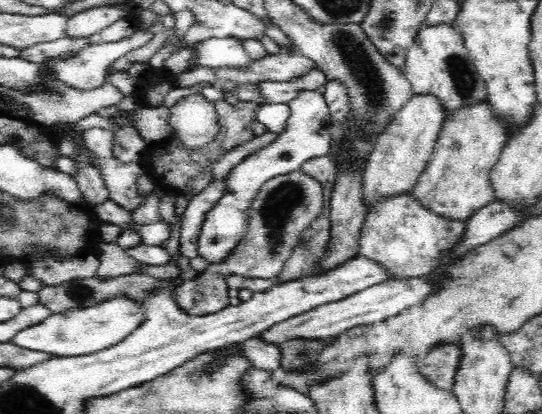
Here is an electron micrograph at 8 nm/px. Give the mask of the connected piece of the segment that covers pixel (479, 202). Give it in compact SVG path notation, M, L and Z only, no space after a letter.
M485 100L476 106L462 107L446 116L433 154L411 192L427 210L432 210L445 218L465 221L469 216L473 216L473 212L481 210L481 206L487 206L489 202L496 199L489 181L490 173L500 159L500 154L510 137L508 126L500 122L490 108Z

